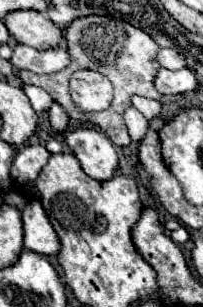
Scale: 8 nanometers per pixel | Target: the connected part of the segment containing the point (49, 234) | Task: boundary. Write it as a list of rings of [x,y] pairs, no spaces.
[[[29,199],[23,209],[23,229],[27,229],[23,245],[29,251],[47,257],[55,255],[57,249],[61,249],[61,243],[57,241],[57,235],[53,233],[53,227],[49,225],[49,219],[45,217],[45,211],[37,199]]]

